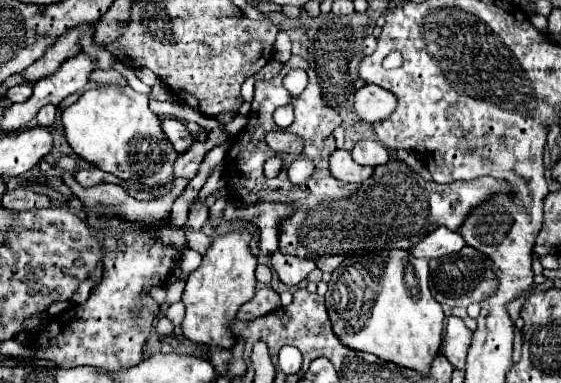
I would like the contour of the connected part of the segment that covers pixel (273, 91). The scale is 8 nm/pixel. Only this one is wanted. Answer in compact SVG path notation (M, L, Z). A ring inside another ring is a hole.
M292 57L276 79L256 83L252 111L248 117L248 127L232 139L224 159L222 177L226 181L226 189L234 199L240 201L242 207L248 207L252 197L260 197L260 203L294 205L296 213L280 223L280 253L310 259L324 273L332 273L348 255L382 249L410 249L418 243L418 239L432 233L436 227L448 227L456 231L476 205L480 205L490 195L508 189L506 181L496 181L494 177L478 177L472 181L440 185L422 179L400 159L390 159L386 165L376 167L372 177L364 183L344 183L334 179L328 169L328 157L336 149L332 131L342 123L342 117L322 101L318 77L302 57ZM290 69L304 69L308 73L308 87L298 97L292 97L282 83ZM280 105L294 107L294 123L286 127L286 131L304 139L306 147L302 157L312 159L316 165L314 177L310 177L306 185L294 185L288 179L288 167L296 159L294 155L280 155L284 167L282 173L274 179L266 179L262 169L266 159L276 155L266 145L266 133L280 129L272 119L274 109Z

